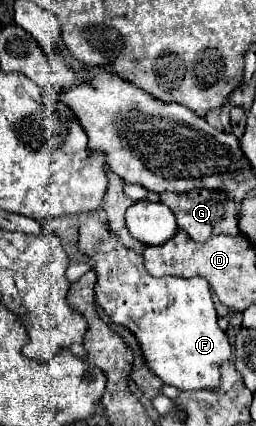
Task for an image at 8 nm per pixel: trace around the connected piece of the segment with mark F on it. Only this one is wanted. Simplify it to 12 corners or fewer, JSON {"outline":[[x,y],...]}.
{"outline":[[79,221],[97,303],[151,371],[217,389],[231,345],[203,277],[153,277],[139,253]]}

